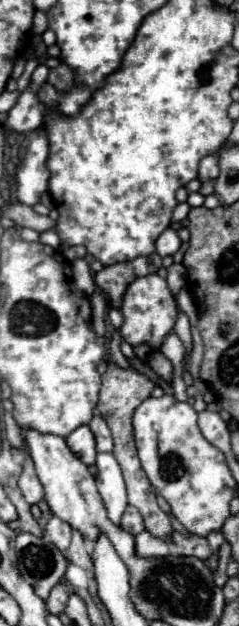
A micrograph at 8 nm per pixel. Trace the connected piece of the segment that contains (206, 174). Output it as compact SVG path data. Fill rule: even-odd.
M212 153L208 157L204 157L200 161L200 171L198 171L198 179L206 181L206 179L216 179L220 175L220 153Z

